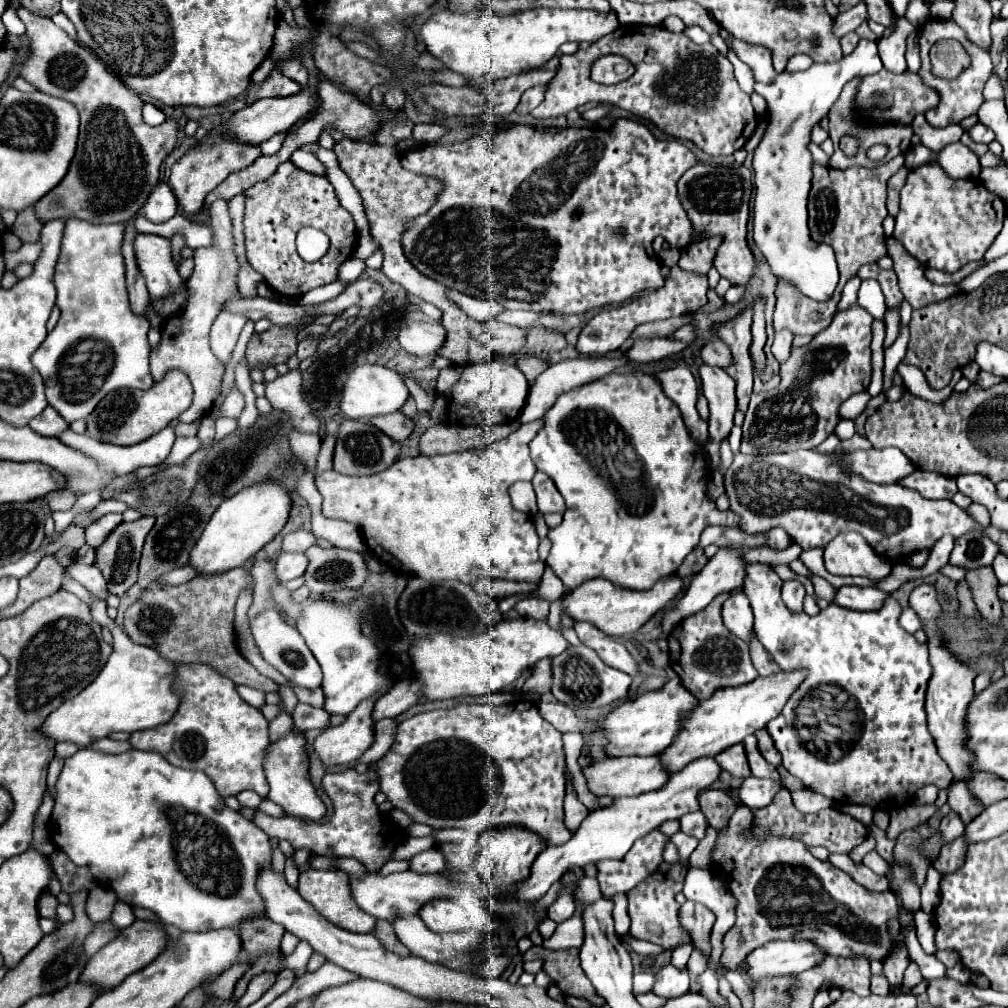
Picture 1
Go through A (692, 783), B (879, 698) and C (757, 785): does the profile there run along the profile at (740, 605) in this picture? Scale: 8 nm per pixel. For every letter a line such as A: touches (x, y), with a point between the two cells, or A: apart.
A: apart
B: touches (750, 607)
C: apart

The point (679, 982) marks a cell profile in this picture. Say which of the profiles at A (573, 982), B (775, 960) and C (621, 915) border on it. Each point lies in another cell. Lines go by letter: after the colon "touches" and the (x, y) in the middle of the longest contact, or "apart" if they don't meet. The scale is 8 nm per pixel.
A: apart
B: apart
C: apart

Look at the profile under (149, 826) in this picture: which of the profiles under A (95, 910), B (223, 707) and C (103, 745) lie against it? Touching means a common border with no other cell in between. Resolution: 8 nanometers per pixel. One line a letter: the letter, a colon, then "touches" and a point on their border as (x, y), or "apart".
A: touches (108, 888)
B: touches (182, 768)
C: touches (107, 753)

